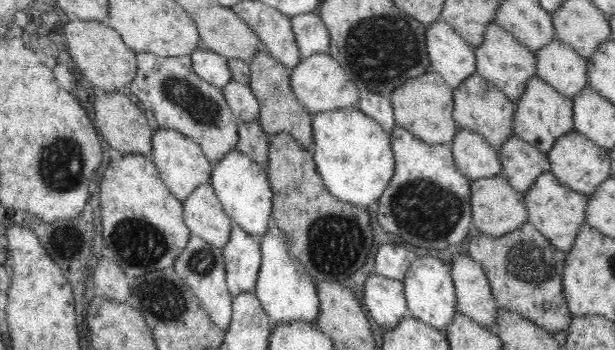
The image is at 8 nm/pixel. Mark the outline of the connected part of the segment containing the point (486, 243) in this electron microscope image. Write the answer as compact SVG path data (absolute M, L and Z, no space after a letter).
M531 223L499 237L479 232L470 239L469 256L482 265L499 307L519 313L550 334L567 330L572 322L572 314L563 296L565 253L552 246L548 238Z

